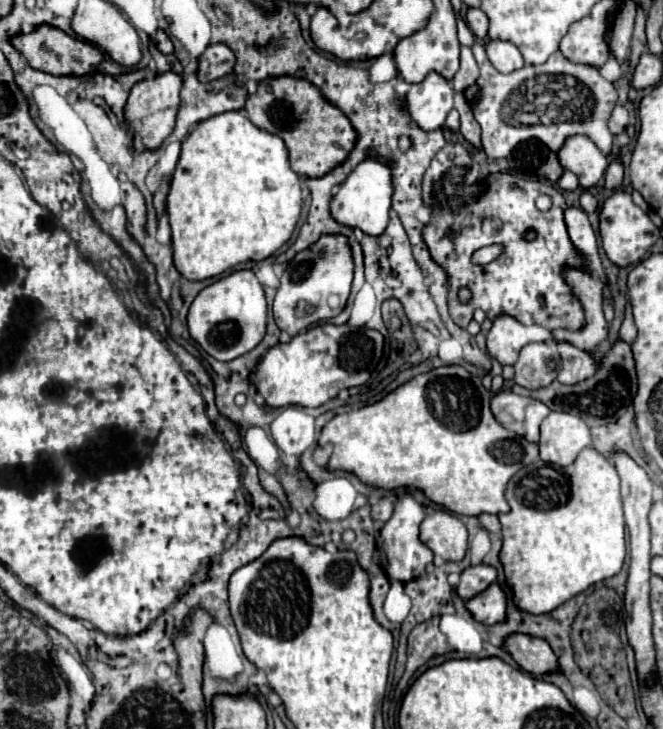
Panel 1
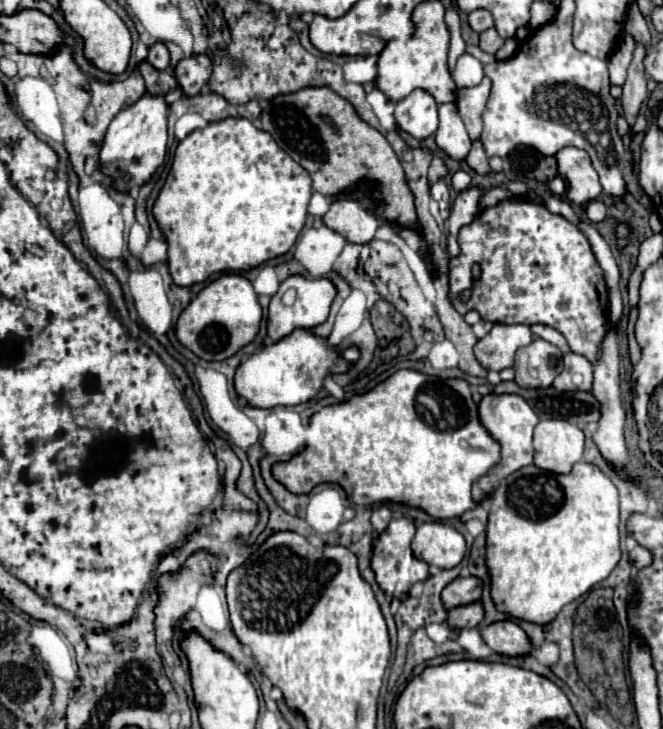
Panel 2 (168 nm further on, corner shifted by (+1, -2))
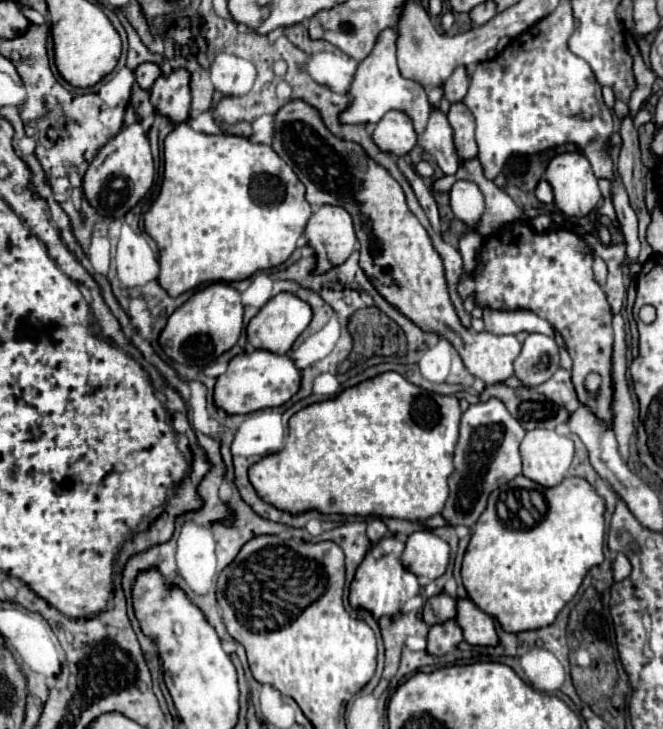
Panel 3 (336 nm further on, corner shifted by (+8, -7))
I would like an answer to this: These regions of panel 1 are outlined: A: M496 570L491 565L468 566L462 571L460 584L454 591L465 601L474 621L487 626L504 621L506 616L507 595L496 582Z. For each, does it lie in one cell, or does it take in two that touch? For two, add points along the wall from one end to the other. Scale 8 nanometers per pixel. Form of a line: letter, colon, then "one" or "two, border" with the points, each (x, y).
A: two, border (495, 582), (492, 582), (483, 591), (478, 592), (465, 601)

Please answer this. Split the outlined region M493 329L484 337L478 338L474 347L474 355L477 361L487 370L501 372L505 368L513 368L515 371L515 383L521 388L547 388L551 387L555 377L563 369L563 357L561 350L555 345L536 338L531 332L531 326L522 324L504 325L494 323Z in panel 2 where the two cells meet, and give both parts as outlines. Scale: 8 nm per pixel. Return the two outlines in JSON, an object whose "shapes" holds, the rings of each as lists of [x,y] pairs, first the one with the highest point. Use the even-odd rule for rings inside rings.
{"shapes":[[[[494,324],[489,333],[478,338],[474,355],[485,369],[501,372],[502,369],[513,368],[517,350],[529,345],[535,336],[528,325]]],[[[534,337],[529,345],[516,352],[513,365],[515,383],[525,389],[551,387],[564,367],[561,353],[555,345]]]]}

